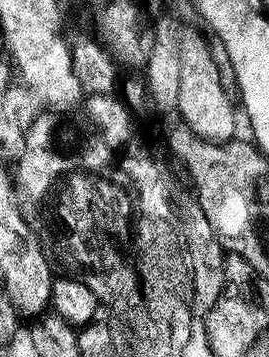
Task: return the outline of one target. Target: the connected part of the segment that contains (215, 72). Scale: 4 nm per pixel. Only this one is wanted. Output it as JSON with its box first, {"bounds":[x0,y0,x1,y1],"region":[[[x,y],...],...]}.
{"bounds":[179,30,239,143],"region":[[[186,30],[181,36],[181,56],[183,57],[183,81],[179,85],[179,115],[185,118],[182,119],[184,126],[209,143],[234,142],[238,138],[237,115],[239,119],[239,111],[235,106],[234,96],[232,99],[228,89],[225,88],[225,79],[221,76],[221,67],[217,64],[216,57],[213,56],[212,45],[199,32]]]}

